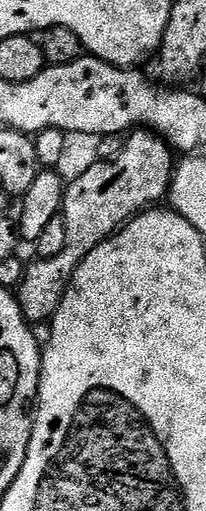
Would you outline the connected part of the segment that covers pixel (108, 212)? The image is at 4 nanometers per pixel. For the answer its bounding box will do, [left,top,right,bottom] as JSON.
[18,130,174,324]

